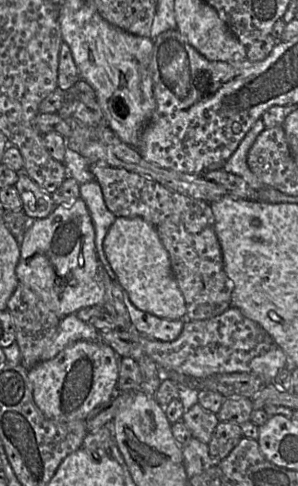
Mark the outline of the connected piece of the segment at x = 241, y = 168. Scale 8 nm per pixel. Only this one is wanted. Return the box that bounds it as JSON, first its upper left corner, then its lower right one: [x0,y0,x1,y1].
[222,118,266,190]

